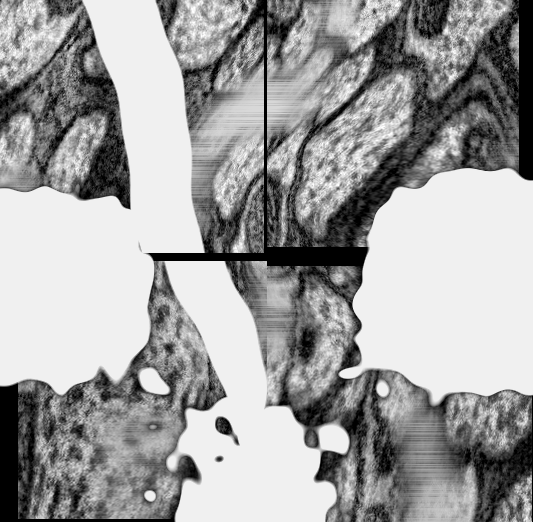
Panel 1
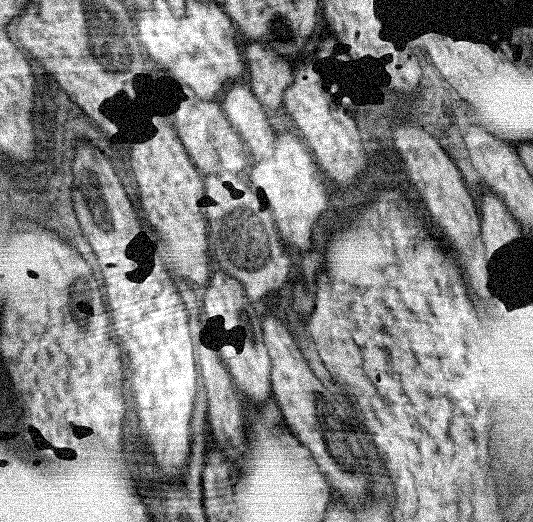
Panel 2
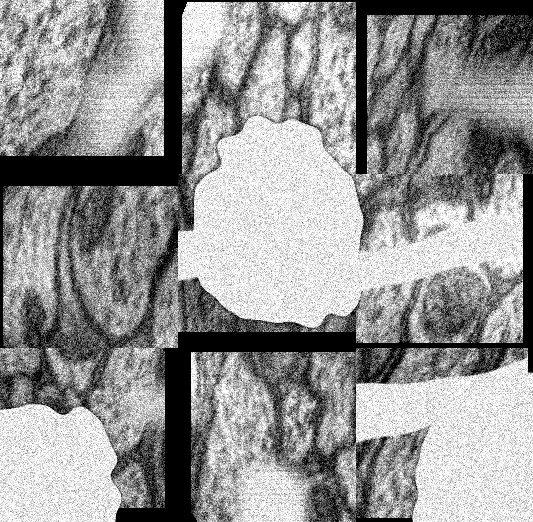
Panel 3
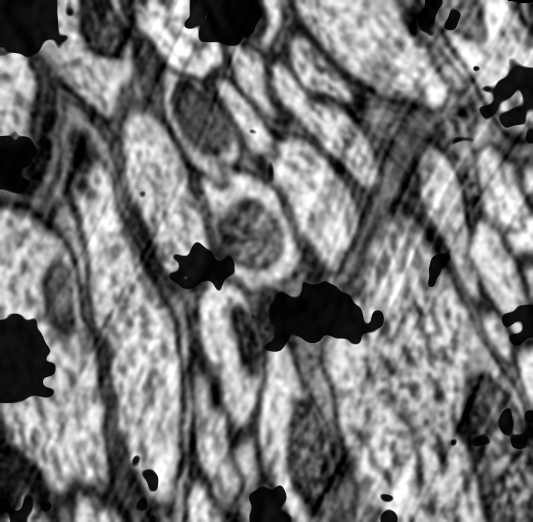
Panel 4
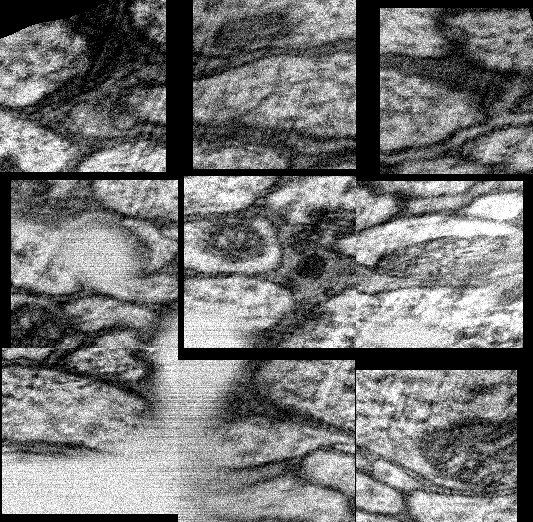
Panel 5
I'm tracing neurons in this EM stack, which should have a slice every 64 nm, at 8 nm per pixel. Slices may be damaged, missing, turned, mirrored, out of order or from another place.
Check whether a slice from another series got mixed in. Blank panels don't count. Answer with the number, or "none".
none

